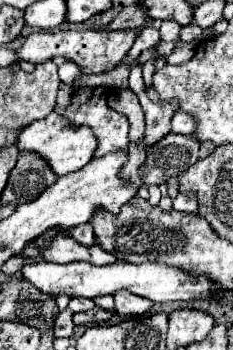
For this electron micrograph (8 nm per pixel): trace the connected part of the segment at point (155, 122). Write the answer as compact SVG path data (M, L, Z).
M144 88L134 90L134 94L138 96L144 116L146 116L146 138L144 144L154 144L158 142L162 136L166 136L170 132L170 118L172 114L178 110L178 104L174 102L160 102L154 104L148 96Z

